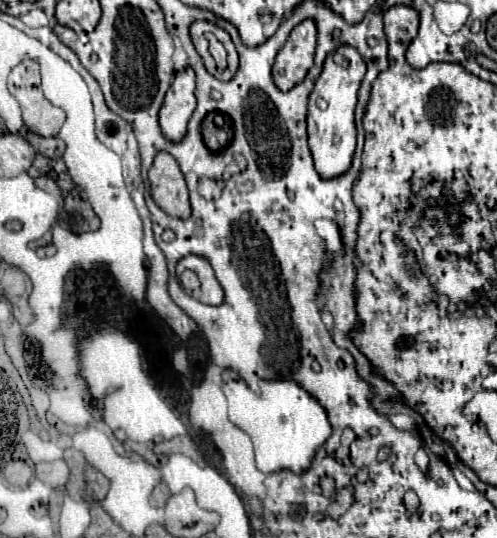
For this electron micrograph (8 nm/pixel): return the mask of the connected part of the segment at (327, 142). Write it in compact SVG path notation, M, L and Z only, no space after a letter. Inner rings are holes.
M342 44L336 48L336 52L342 54L348 66L336 64L328 56L308 102L308 146L314 156L314 166L322 178L336 178L350 168L356 148L356 126L354 126L356 96L360 82L366 74L366 64L356 48Z

